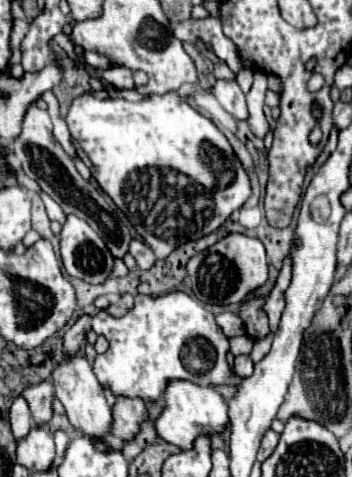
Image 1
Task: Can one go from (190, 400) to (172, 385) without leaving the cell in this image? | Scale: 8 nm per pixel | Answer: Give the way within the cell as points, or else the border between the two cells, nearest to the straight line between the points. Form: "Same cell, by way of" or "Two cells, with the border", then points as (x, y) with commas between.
Same cell, by way of (182, 395)

